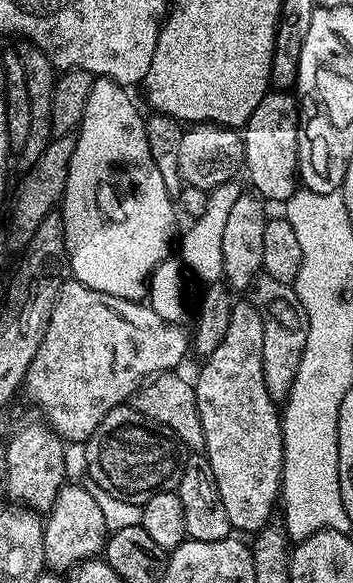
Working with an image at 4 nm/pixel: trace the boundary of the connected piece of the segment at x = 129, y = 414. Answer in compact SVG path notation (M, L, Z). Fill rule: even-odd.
M133 406L108 410L108 414L104 414L104 422L96 426L90 439L85 441L84 448L86 448L86 472L91 476L89 479L97 482L113 496L145 498L154 495L155 492L175 491L186 465L184 445L178 441L176 434L172 434L172 430L168 430L163 424L155 424L147 416L140 415Z

